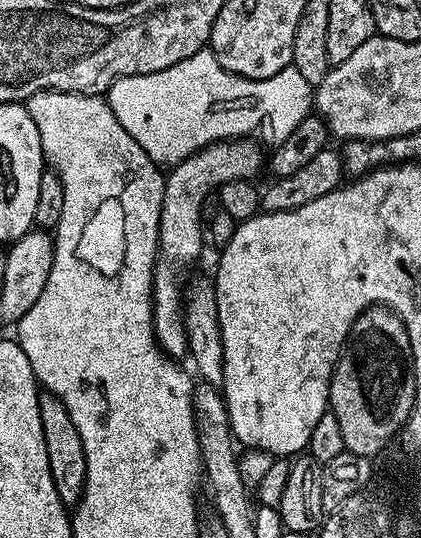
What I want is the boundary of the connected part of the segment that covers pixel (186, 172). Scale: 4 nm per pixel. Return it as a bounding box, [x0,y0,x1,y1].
[151,140,265,360]

